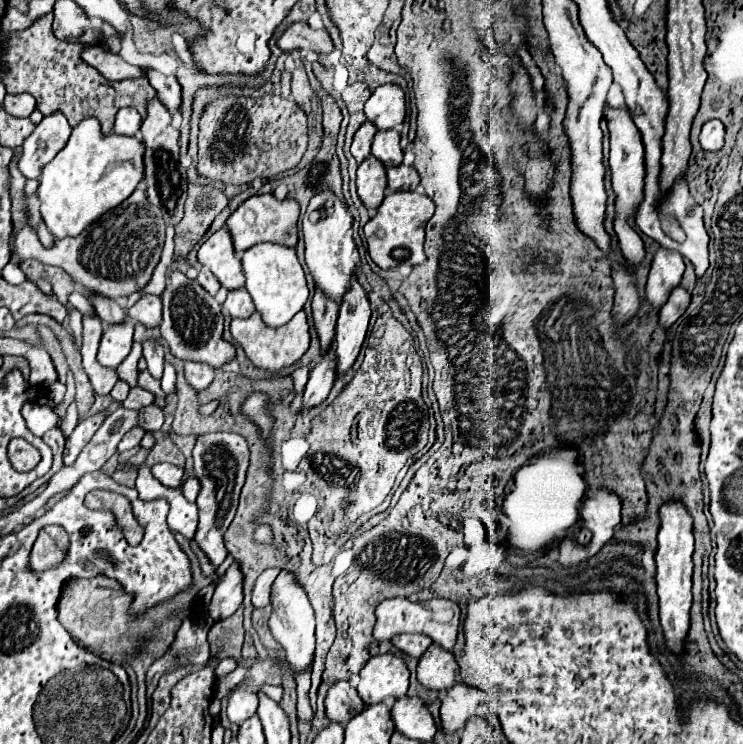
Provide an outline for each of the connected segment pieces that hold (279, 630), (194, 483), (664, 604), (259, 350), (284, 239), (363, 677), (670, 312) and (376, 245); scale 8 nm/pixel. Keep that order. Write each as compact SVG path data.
M282 572L272 586L272 618L270 628L274 638L286 650L286 662L294 676L306 672L314 658L314 612L308 602L306 592L296 584L290 572Z
M188 478L184 484L182 484L182 494L188 502L194 502L198 498L198 492L200 492L200 482L196 478Z
M666 500L658 508L660 530L658 530L658 548L656 548L656 582L660 596L660 622L664 628L666 644L674 654L682 654L682 644L690 626L690 604L692 604L692 516L688 514L682 500Z
M304 310L300 314L296 314L288 324L284 324L280 328L266 326L262 322L260 314L254 312L250 318L234 318L230 322L230 332L232 332L234 340L240 342L246 356L258 368L264 368L264 370L270 370L270 372L276 372L276 370L280 370L284 366L294 364L308 350L308 344L310 344L310 326L308 326Z
M260 194L260 196L250 196L246 202L242 202L238 206L238 210L232 212L226 226L232 234L236 252L244 252L260 242L296 246L296 242L298 242L298 228L296 228L298 214L300 214L300 208L294 198L278 200L274 194Z
M378 654L372 656L360 670L358 694L364 704L404 698L408 692L408 678L410 672L402 656Z
M682 286L672 288L668 300L666 300L664 306L658 310L660 326L662 326L662 328L670 328L670 326L684 314L684 310L688 308L688 304L690 304L690 294L688 294Z
M398 190L392 192L384 198L384 202L380 204L378 212L374 218L370 218L364 226L364 236L368 242L368 254L370 258L382 268L394 268L400 262L406 262L410 266L422 264L426 260L424 256L424 228L428 224L428 220L434 214L434 202L424 196L418 194L414 190Z

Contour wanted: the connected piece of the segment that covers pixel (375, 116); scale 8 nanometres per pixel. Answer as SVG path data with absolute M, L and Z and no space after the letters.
M396 84L378 86L364 104L364 112L378 130L390 130L402 124L406 118L406 100L402 88Z

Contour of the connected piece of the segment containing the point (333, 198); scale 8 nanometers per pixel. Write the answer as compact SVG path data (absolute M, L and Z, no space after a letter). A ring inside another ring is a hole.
M322 190L310 198L306 214L302 218L302 232L306 242L306 264L328 298L340 302L340 296L348 290L350 274L354 274L354 240L352 240L352 216L348 214L346 202L332 190Z

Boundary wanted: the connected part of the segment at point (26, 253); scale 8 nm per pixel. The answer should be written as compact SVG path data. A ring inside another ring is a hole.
M136 188L122 204L108 210L88 228L84 228L82 234L74 238L54 240L52 248L42 246L42 242L36 236L36 230L30 224L26 224L16 236L14 260L36 258L44 264L60 266L78 284L116 300L132 292L138 292L148 284L152 270L160 260L162 246L164 246L164 218L160 216L160 208L148 204L146 194L140 188Z

